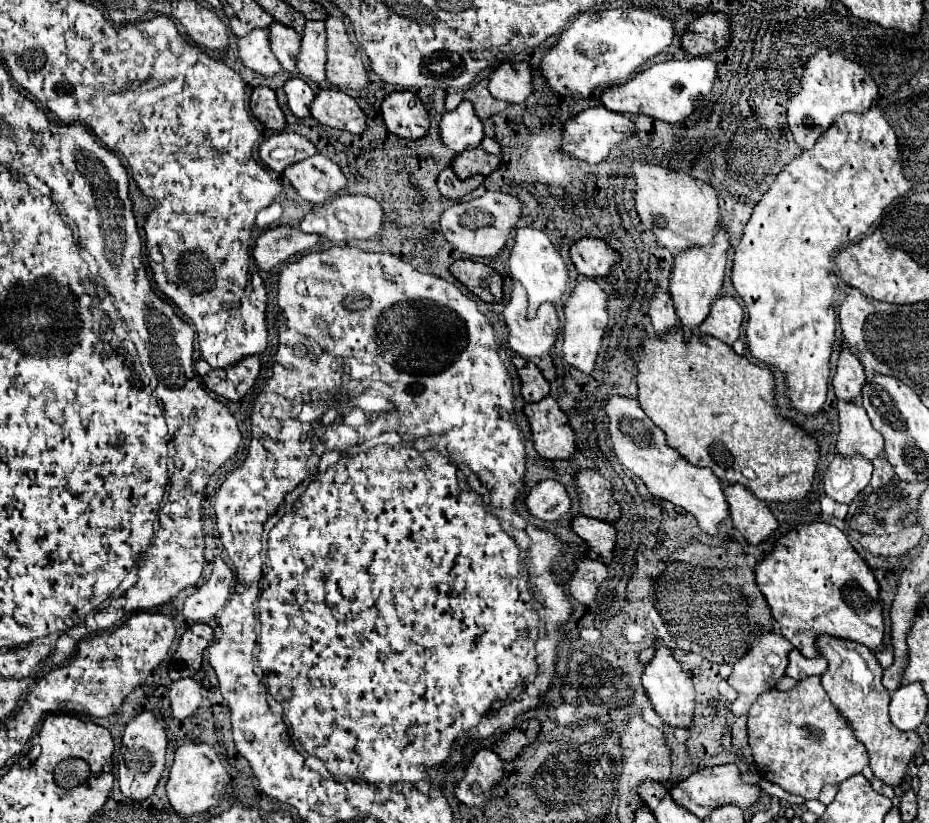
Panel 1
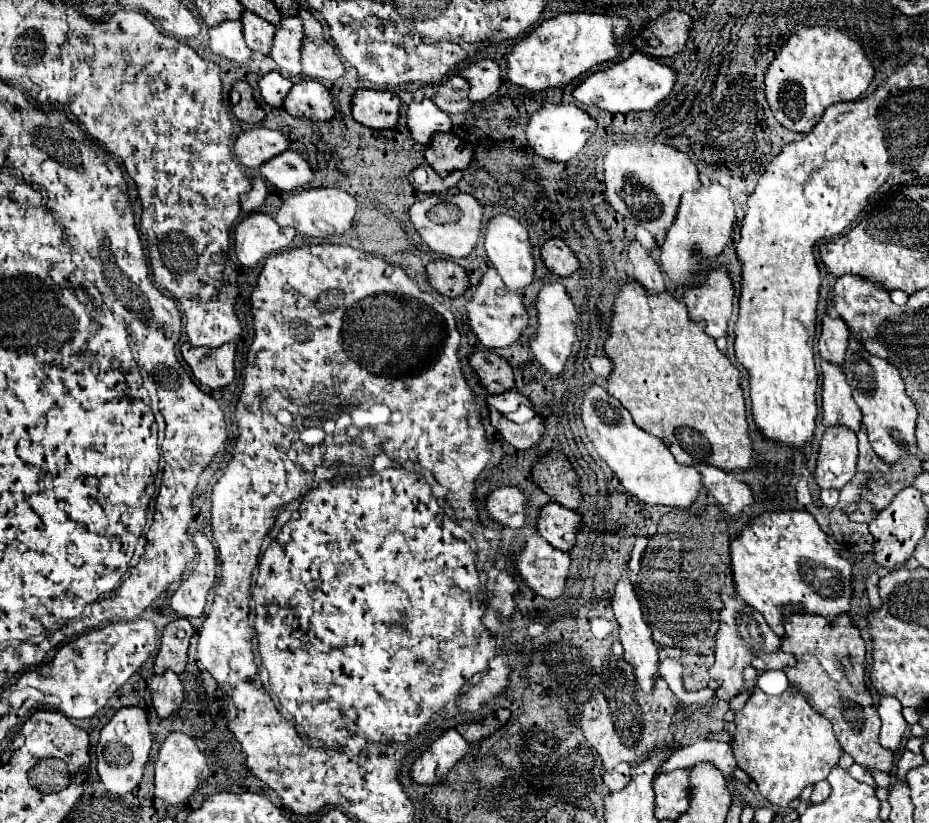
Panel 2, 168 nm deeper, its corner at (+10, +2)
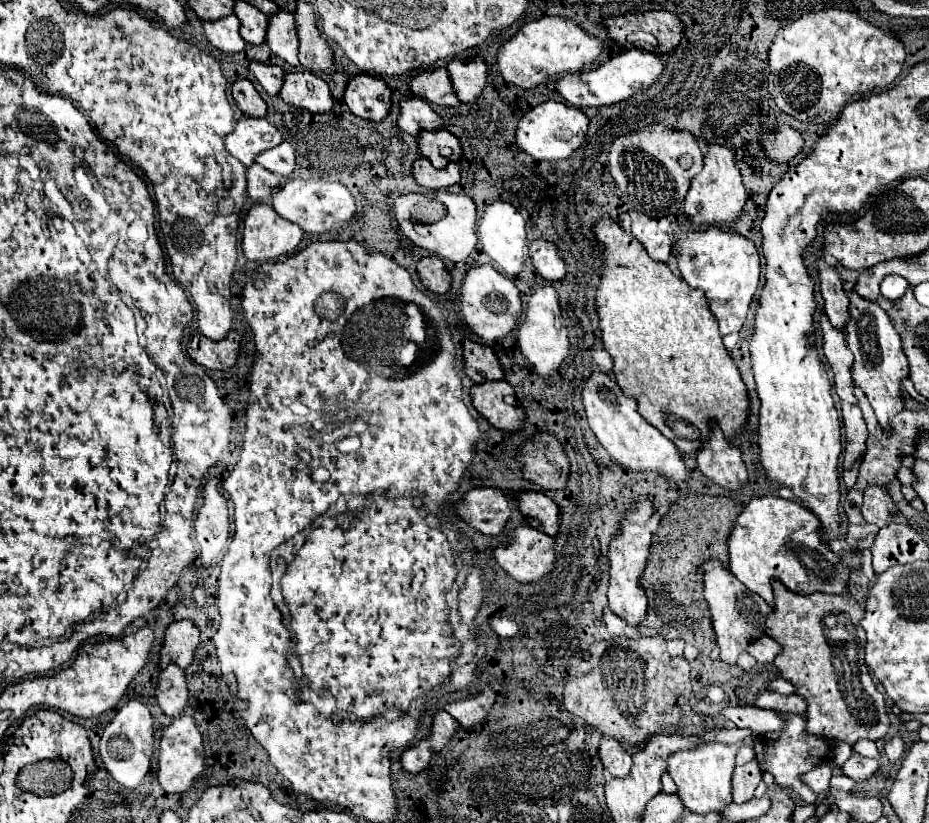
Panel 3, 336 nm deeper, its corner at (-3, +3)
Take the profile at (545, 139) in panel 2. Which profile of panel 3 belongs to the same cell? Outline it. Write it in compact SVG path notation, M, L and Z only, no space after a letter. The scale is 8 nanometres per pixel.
M542 102L530 108L520 120L514 130L516 146L530 154L534 160L562 160L568 158L586 138L588 130L588 116L582 114L578 108L568 106L564 102Z

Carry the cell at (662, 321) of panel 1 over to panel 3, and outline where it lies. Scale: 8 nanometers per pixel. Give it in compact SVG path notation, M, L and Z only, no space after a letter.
M630 212L632 218L632 234L640 238L642 246L646 248L646 252L660 262L668 262L670 258L670 250L672 250L672 240L666 232L662 232L658 228L658 222L646 214L638 214L638 212Z

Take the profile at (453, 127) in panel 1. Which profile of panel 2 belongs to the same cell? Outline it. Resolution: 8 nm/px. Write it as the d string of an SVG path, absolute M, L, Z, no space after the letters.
M413 101L407 111L407 125L413 139L421 145L433 143L435 133L449 133L453 129L449 115L431 101Z

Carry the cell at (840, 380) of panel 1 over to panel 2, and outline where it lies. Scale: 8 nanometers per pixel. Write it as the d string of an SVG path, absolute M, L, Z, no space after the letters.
M829 313L823 319L823 333L819 337L819 353L821 359L835 367L843 367L845 353L849 349L849 329L847 325L837 317L833 319Z

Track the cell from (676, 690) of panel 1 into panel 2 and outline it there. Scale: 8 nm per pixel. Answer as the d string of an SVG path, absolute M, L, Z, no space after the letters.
M623 575L615 587L615 595L613 595L613 613L615 619L619 623L619 637L625 649L623 659L635 669L637 675L637 683L645 693L653 693L657 675L659 675L659 645L653 641L653 631L651 627L643 621L643 611L641 611L641 603L631 587L631 579L629 575Z

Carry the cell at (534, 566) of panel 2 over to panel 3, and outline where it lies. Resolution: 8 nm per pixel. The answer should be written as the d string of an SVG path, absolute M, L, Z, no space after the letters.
M518 526L506 546L494 548L494 560L518 582L536 582L552 570L552 538L530 526Z

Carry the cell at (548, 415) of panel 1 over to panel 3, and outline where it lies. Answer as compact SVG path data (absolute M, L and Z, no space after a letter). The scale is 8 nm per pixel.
M492 380L482 384L472 384L470 398L474 408L494 426L506 432L514 432L522 428L524 412L520 408L514 408L512 404L506 404L504 398L512 396L514 388L504 380Z

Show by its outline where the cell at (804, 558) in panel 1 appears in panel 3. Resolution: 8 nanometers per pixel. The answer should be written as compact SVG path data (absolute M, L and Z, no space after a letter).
M754 496L734 520L728 536L728 566L730 572L752 592L766 598L774 606L770 580L776 578L792 592L812 594L840 594L846 588L850 570L842 566L842 560L822 542L818 518L800 506L778 496Z

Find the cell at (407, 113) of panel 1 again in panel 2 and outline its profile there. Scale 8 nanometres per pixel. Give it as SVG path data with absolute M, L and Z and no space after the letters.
M359 89L353 99L353 117L371 129L395 129L399 121L401 99L389 91Z

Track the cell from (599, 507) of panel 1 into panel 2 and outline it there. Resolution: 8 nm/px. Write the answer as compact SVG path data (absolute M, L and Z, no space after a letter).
M549 451L539 463L533 465L533 481L557 503L571 511L581 507L579 477L571 461L561 451Z

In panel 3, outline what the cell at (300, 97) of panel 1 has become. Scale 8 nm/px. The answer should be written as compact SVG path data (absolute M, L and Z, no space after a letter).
M248 62L248 70L254 74L254 78L262 84L268 96L278 96L278 90L282 86L282 74L284 70L272 64L262 64L262 62Z

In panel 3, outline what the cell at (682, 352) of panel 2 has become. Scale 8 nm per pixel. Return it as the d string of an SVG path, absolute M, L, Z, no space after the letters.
M600 216L596 220L596 224L592 226L592 232L594 232L594 242L598 244L600 248L600 260L602 260L602 274L600 274L600 284L596 288L596 298L594 298L594 304L596 304L596 312L598 312L598 326L600 326L600 332L602 332L602 344L604 348L608 350L608 354L612 356L612 362L614 362L614 378L616 378L616 384L622 388L622 392L626 396L632 396L638 400L638 412L654 426L658 428L668 440L672 440L676 444L676 448L684 454L696 454L698 452L698 446L702 446L702 442L706 442L706 434L710 432L710 420L716 420L718 426L722 428L722 432L726 434L728 440L734 440L734 436L740 436L742 434L742 426L746 424L746 416L748 416L748 396L746 396L746 386L740 378L740 372L734 364L734 360L730 358L728 350L724 348L722 344L722 336L718 332L718 322L714 318L714 314L710 314L708 306L706 306L706 298L702 294L702 290L698 288L690 288L686 286L686 282L682 280L682 276L674 274L670 270L668 264L664 262L656 262L648 256L648 252L644 250L644 246L638 242L638 238L630 232L626 232L618 222L614 222L610 216Z

